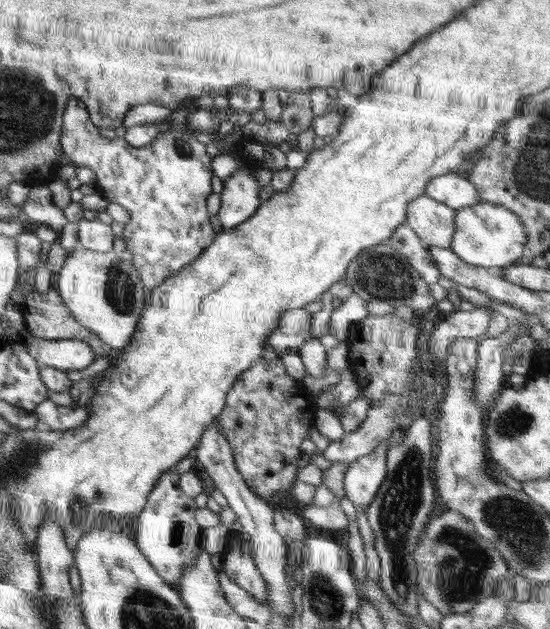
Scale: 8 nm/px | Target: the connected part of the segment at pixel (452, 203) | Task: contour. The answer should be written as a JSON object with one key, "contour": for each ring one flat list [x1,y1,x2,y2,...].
{"contour":[[460,173,433,177,426,184,424,194,456,210,482,202,474,184,467,180,466,175]]}

